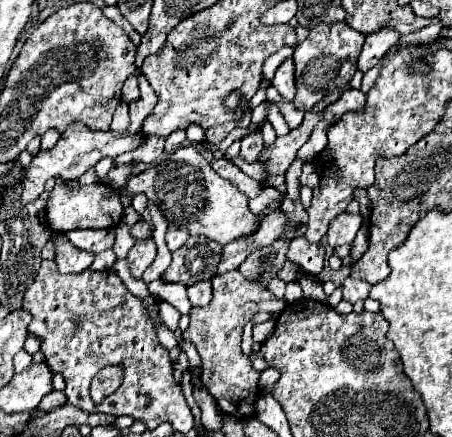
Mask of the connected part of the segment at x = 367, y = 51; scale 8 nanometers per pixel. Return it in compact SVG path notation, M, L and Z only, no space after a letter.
M382 28L382 32L374 32L366 36L366 44L362 46L362 52L358 56L358 70L362 72L370 70L386 54L386 50L398 42L398 38L400 32L390 28Z

